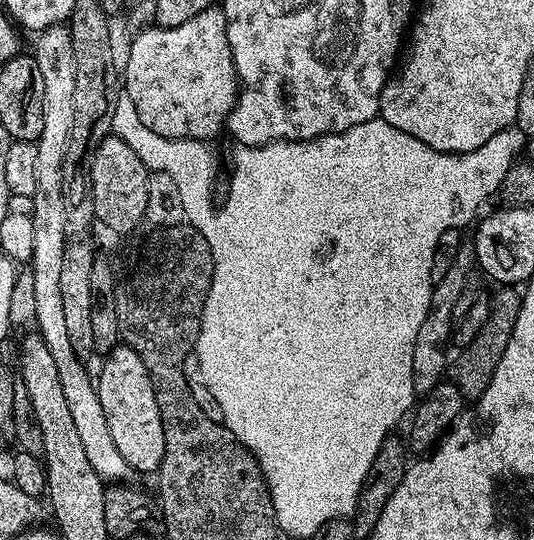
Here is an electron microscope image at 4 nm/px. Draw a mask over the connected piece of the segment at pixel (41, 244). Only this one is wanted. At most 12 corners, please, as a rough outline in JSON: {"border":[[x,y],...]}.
{"border":[[68,26],[31,51],[43,73],[35,141],[35,315],[91,469],[125,481],[94,376],[71,345],[61,284],[63,165],[75,125]]}

